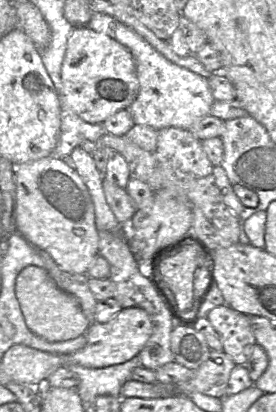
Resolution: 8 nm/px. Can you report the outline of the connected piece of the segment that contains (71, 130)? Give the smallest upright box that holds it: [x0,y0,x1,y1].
[52,111,105,157]

